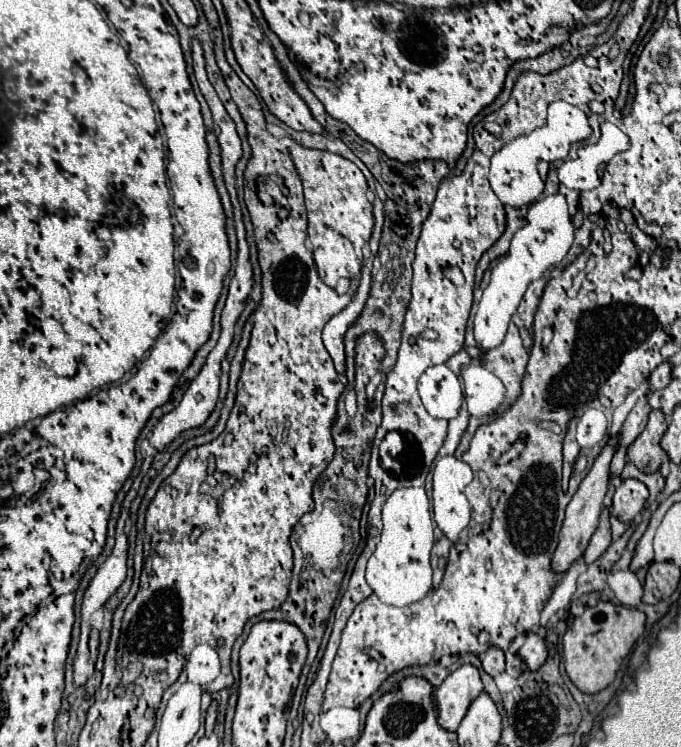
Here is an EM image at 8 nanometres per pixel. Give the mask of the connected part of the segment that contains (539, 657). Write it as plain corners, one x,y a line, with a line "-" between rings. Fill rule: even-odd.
530,633
526,637
526,643
522,645
522,649
518,651
518,655
520,655
520,659
526,663
526,667
530,671
538,671
544,665
546,657
548,657
544,639
540,635
536,635
536,633

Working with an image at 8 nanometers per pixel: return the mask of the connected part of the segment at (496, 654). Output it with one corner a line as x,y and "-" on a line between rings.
490,647
484,655
480,655
482,667
490,677
496,677
500,673
504,673
504,653
496,647

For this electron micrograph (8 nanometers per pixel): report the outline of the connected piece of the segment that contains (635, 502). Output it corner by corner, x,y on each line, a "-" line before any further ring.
624,479
614,493
612,515
624,523
632,523
648,499
648,489
638,479

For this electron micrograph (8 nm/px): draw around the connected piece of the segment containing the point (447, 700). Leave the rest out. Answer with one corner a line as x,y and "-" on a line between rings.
462,665
456,671
452,671
434,693
438,723
446,731
456,731
470,703
480,693
482,693
482,681
478,669
474,669
472,665

